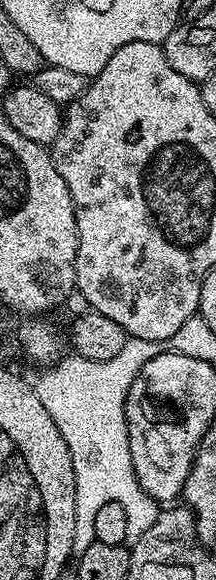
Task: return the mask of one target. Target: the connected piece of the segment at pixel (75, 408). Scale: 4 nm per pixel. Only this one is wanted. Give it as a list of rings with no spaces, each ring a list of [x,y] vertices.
[[[132,337],[126,340],[124,348],[112,359],[93,361],[77,355],[63,355],[49,367],[43,368],[46,370],[32,381],[34,393],[40,399],[40,403],[44,403],[44,411],[52,415],[52,423],[56,423],[66,444],[67,454],[72,459],[75,506],[97,507],[104,503],[120,503],[120,507],[124,507],[124,516],[128,519],[130,539],[137,539],[140,535],[144,535],[144,531],[148,531],[148,527],[156,523],[160,505],[144,491],[144,487],[140,487],[136,479],[136,471],[132,467],[132,451],[128,447],[126,426],[126,400],[136,375],[140,375],[140,367],[144,367],[148,359],[156,359],[156,355],[167,352],[167,349],[168,345],[165,341]]]

